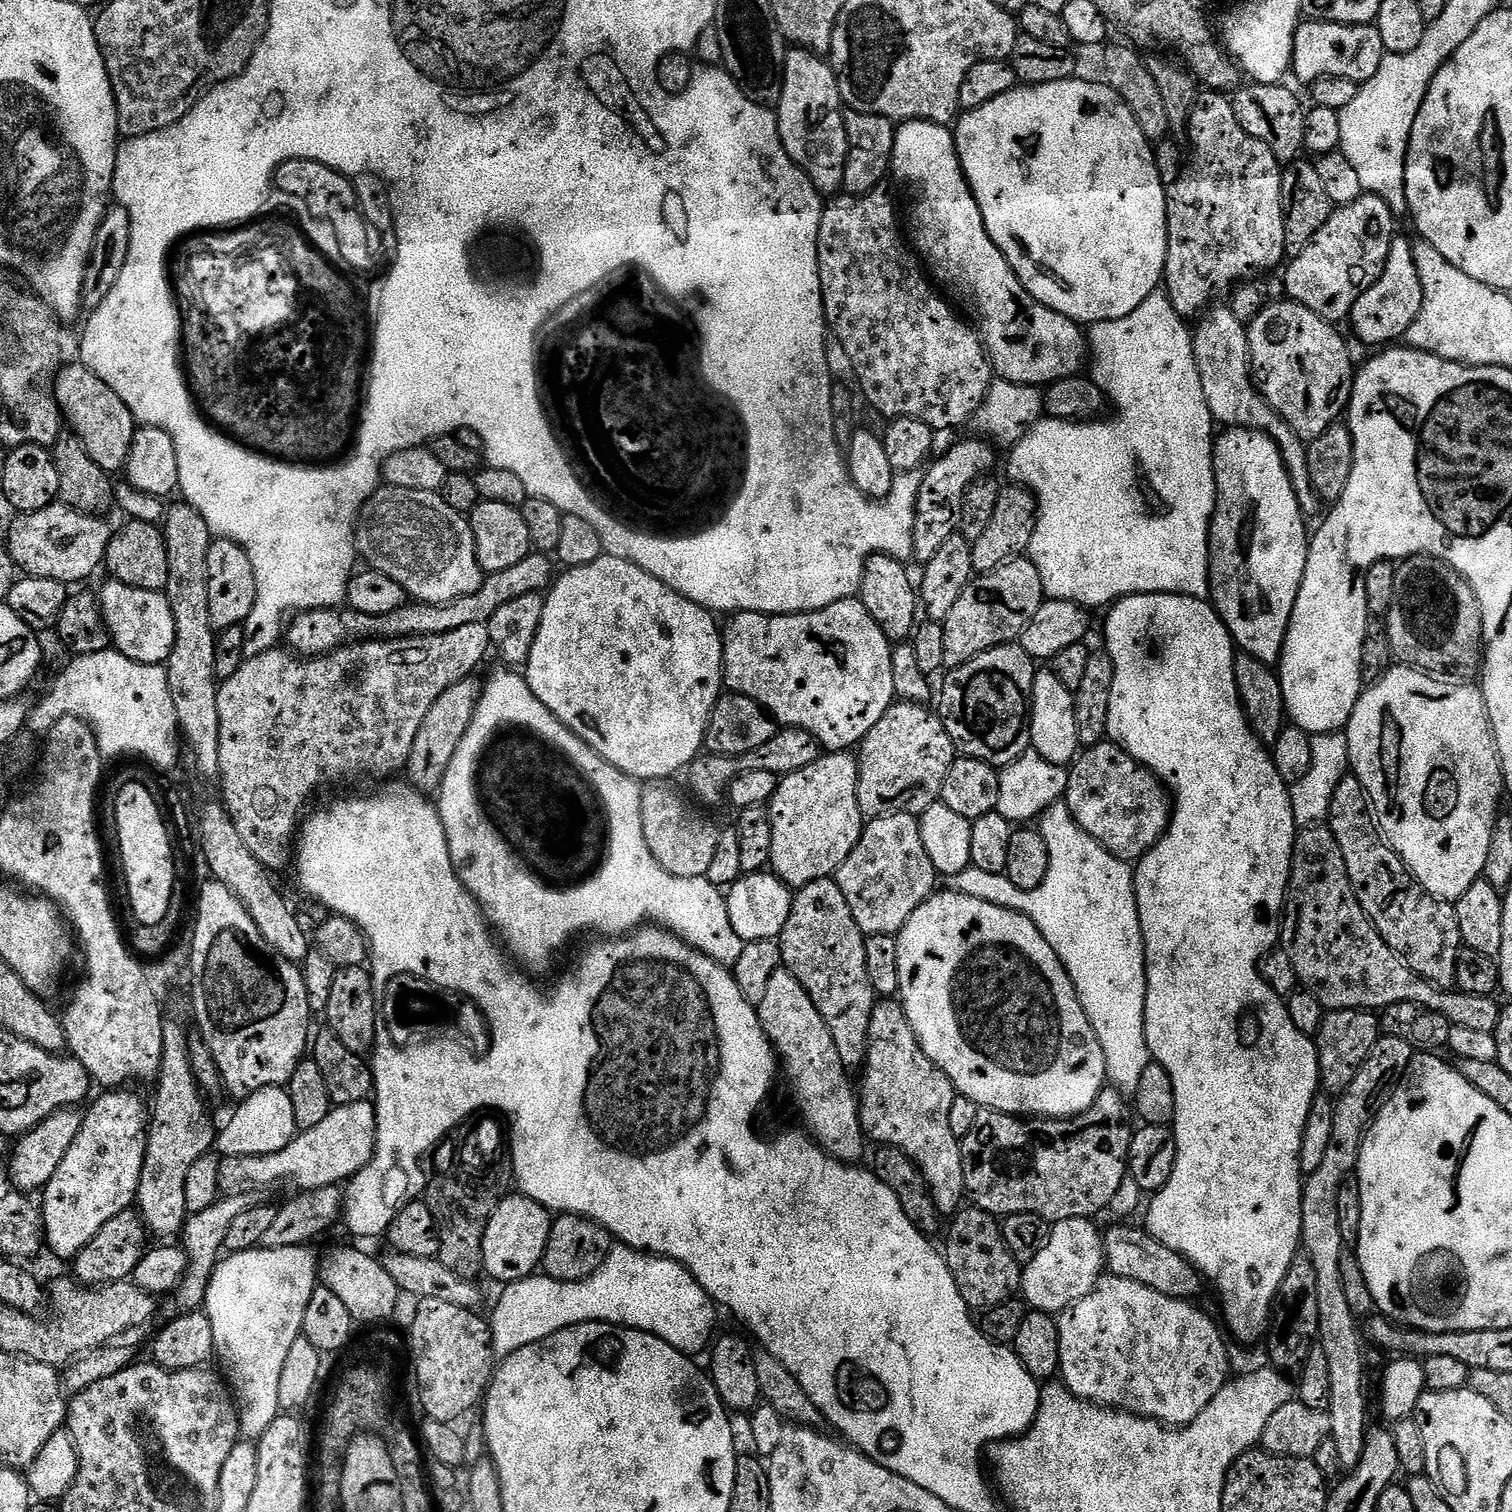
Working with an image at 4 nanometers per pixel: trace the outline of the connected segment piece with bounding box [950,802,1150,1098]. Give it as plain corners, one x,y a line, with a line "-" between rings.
1057,802
1049,806
1044,815
1039,817
1038,831
1043,836
1048,853
1050,854
1050,866
1046,870
1046,878
1042,882
1042,886
1038,886
1032,892
1023,892
1018,890
1018,886
1014,886
1014,882
1008,880
1007,875
986,874
986,870
978,870
977,868
967,868
962,874
951,877
951,891
961,892
970,898
978,898
982,902
990,902
994,906
1002,906
1009,908
1015,912
1021,912
1023,916
1029,916
1034,922
1034,926
1038,926
1038,930
1042,934
1042,938
1046,938
1046,942
1050,942
1050,946
1054,950
1054,954
1058,954
1058,958
1062,962
1062,966
1066,970
1066,974
1070,978
1070,982
1074,986
1074,990
1080,999
1082,1010
1086,1014
1086,1018
1090,1022
1090,1026
1094,1030
1094,1034
1098,1038
1098,1042
1102,1046
1102,1054
1106,1058
1106,1070
1108,1071
1106,1080
1111,1087
1115,1088
1121,1096
1125,1098
1135,1097
1138,1090
1138,1082
1145,1072
1146,1066
1150,1062
1150,1053
1148,1051
1148,1043
1146,1042
1146,1030
1144,1029
1144,1007
1146,1006
1146,970
1144,969
1144,939
1142,938
1142,930
1140,929
1140,919
1138,918
1138,906
1136,905
1136,881
1134,872
1125,861
1119,860
1114,854
1107,852
1104,847
1094,838
1090,838
1090,834
1086,834
1086,830
1082,830
1078,826
1078,822
1070,814
1067,803

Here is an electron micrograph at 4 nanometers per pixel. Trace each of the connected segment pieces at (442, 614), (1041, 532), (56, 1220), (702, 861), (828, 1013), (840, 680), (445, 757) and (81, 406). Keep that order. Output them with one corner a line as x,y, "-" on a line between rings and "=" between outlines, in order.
529,554
519,568
491,573
477,592
458,598
449,604
406,602
398,610
390,610
390,614
378,614
377,616
331,608
301,612
293,619
296,620
293,624
291,621
287,625
286,640
292,643
290,648
293,653
304,658
315,658
327,656
337,649
343,648
346,641
401,640
404,636
433,636
434,634
446,634
450,630
458,630
458,626
483,624
491,618
494,610
498,610
498,606
510,602
516,596
527,592
540,592
549,587
548,575
551,574
552,568
544,560
547,559
536,554
=
1157,290
1126,318
1107,320
1091,325
1090,356
1096,361
1092,364
1090,379
1101,388
1105,397
1120,413
1105,424
1101,422
1069,422
1042,418
1022,439
1011,445
1008,456
1009,481
1023,486
1036,496
1040,516
1036,519
1034,538
1030,542
1027,555
1042,578
1044,595
1049,600
1069,600
1085,610
1103,609
1125,596
1139,596
1142,592
1173,592
1179,596
1207,597
1210,592
1208,582
1208,531
1212,516
1216,512
1216,475
1212,469
1212,449
1214,447
1214,421
1212,411
1206,402
1206,390
1202,390
1202,378
1196,361
1196,348
1192,345
1193,333
1187,328
1185,317
1174,310
1167,291
=
108,1090
96,1101
91,1101
92,1109
83,1113
84,1121
78,1130
78,1138
70,1142
70,1150
66,1150
66,1158
62,1158
62,1166
54,1170
54,1178
42,1189
42,1211
44,1214
44,1231
46,1244
56,1256
71,1261
83,1248
118,1214
129,1211
133,1207
138,1190
138,1182
144,1165
144,1154
148,1151
148,1126
150,1112
132,1092
128,1090
=
653,780
645,783
640,790
642,806
642,834
646,838
646,846
650,846
650,854
671,876
678,878
698,878
707,876
710,862
714,859
714,850
718,850
718,838
721,829
715,828
696,808
691,808
680,797
676,788
664,780
=
832,878
810,882
793,895
790,918
786,918
786,926
778,937
783,967
791,970
794,978
802,982
814,1006
818,1006
818,1014
822,1014
830,1030
830,1038
834,1038
834,1046
838,1046
838,1058
842,1058
849,1070
860,1068
867,1061
872,1011
878,1003
874,986
870,986
870,974
866,974
865,939
854,922
854,914
850,914
850,906
846,906
846,898
842,898
842,890
=
859,598
839,600
830,606
818,609
817,612
793,612
791,614
737,612
729,620
732,621
729,622
728,628
726,624
722,632
724,638
724,688
728,692
737,692
758,702
760,707
776,721
777,725
801,728
814,734
814,738
818,738
818,742
825,749
833,752
855,749
860,741
866,738
866,734
870,734
870,730
874,730
874,726
878,726
882,714
886,714
886,710
897,699
894,690
894,666
892,665
893,641
888,640
886,634
878,626
878,622
874,622
874,618
870,618
866,606
=
470,675
454,682
454,686
450,686
450,690
446,690
446,694
442,694
442,698
434,702
434,706
430,706
430,714
426,714
426,718
422,718
422,726
418,726
418,738
414,738
406,773
408,772
407,779
412,787
419,788
425,794
435,793
439,789
466,730
472,724
485,687
476,679
475,675
=
73,362
69,368
68,365
61,367
56,377
56,401
60,404
67,427
75,432
82,446
86,446
86,454
98,462
100,469
115,474
119,468
121,471
127,465
138,425
126,402
122,402
122,398
118,398
118,394
114,394
114,390
110,390
102,378
79,362

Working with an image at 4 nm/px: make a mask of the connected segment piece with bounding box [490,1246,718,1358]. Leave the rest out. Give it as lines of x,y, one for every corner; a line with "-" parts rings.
627,1246
613,1247
611,1254
606,1258
606,1262
602,1266
598,1266
598,1270
594,1270
592,1276
588,1276
584,1280
579,1280
573,1284
564,1284
560,1280
555,1280
543,1274
533,1274
525,1278
525,1280
514,1280
503,1285
504,1293
500,1296
500,1301
496,1304
496,1309
493,1310
492,1316
490,1315
490,1327
492,1329
492,1350
496,1353
497,1357
503,1358
514,1354
518,1350
522,1350
522,1346
530,1346
539,1340
550,1338
558,1330
569,1328
575,1324
585,1324
586,1322
594,1322
597,1320
600,1324
619,1324
626,1328
637,1328
643,1332
654,1334
658,1338
662,1338
670,1346
674,1346
674,1350
684,1353
685,1356
692,1358
700,1352
709,1347
710,1339
708,1335
712,1332
712,1327
716,1324
716,1312
718,1313
717,1305
706,1294
706,1290
702,1290
702,1286
694,1277
685,1270
677,1260
670,1260
666,1256
654,1256
647,1252
637,1252
634,1248

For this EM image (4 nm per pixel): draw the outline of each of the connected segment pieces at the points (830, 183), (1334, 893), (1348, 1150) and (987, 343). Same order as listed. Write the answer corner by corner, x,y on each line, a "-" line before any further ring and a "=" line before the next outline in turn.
799,46
785,55
784,81
774,119
782,146
796,167
804,169
821,197
835,197
844,186
848,143
838,82
827,59
=
1326,826
1297,831
1279,943
1282,948
1284,944
1288,964
1300,979
1299,987
1314,994
1326,1010
1383,1010
1398,1002
1410,1002
1442,1014
1451,1025
1485,1034
1495,1033
1500,1021
1502,1008
1493,997
1437,988
1411,972
1386,946
1362,910
1346,874
1342,846
=
1381,1035
1364,1059
1354,1082
1335,1101
1334,1130
1330,1133
1330,1147
1318,1170
1307,1173
1302,1187
1302,1230
1300,1239
1303,1251
1314,1266
1318,1278
1318,1322
1320,1334
1318,1346
1326,1350
1326,1362
1330,1362
1330,1406
1327,1414
1332,1423
1330,1439
1338,1446
1338,1462
1341,1469
1351,1470
1358,1466
1364,1449
1364,1433
1369,1427
1368,1404
1364,1401
1364,1348
1360,1345
1360,1332
1356,1329
1358,1317
1346,1303
1342,1291
1340,1259
1346,1251
1342,1233
1338,1231
1338,1186
1346,1177
1353,1175
1360,1162
1360,1147
1364,1135
1372,1127
1377,1112
1388,1099
1393,1088
1400,1083
1404,1071
1410,1066
1413,1048
1402,1038
=
929,120
903,121
896,128
890,172
912,191
910,240
919,259
926,265
934,280
936,275
937,285
945,284
976,315
978,335
992,361
993,373
1002,380
1033,386
1047,386
1077,375
1084,364
1084,356
1086,364
1086,336
1085,333
1084,336
1080,333
1083,332
1081,325
1039,304
1024,289
1022,282
1006,262
1002,250
998,250
998,246
990,238
982,210
978,210
978,202
960,165
953,129

